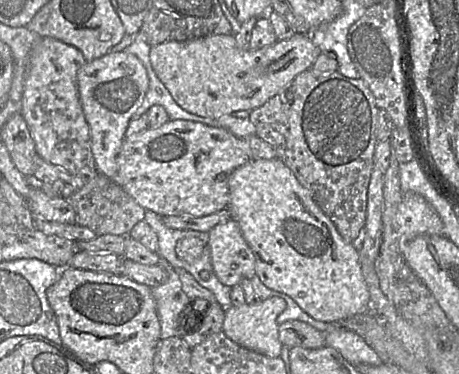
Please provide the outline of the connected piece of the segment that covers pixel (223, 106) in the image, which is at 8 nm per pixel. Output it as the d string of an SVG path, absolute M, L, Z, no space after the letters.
M296 34L259 50L239 49L234 36L212 35L186 42L168 41L151 47L149 57L155 74L183 110L212 119L232 115L238 110L252 111L280 93L297 75L311 69L321 53L310 34Z

